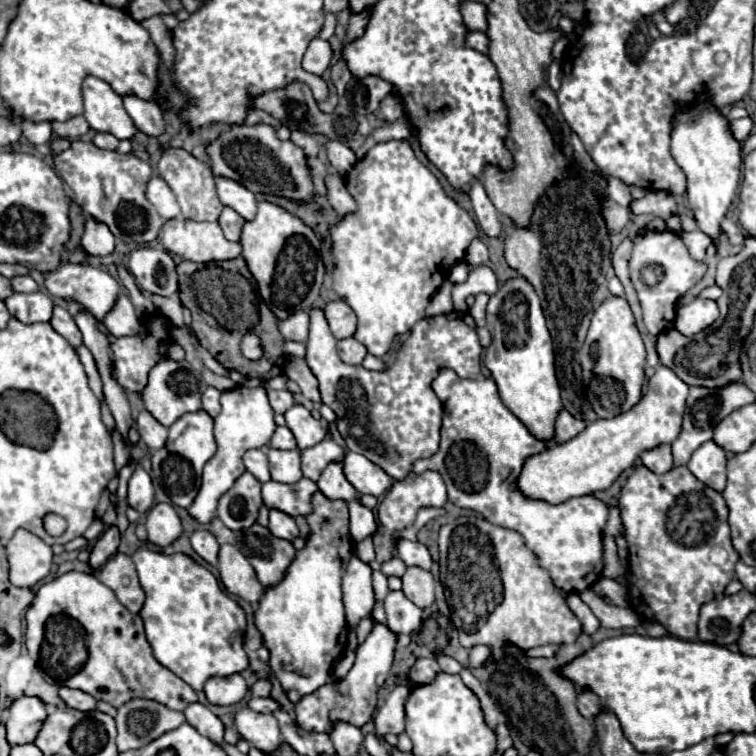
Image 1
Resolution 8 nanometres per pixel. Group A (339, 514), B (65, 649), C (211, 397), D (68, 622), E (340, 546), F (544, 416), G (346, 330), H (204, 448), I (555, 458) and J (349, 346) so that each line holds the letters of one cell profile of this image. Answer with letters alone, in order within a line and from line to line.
A E
B D
C
F
G
H
I
J

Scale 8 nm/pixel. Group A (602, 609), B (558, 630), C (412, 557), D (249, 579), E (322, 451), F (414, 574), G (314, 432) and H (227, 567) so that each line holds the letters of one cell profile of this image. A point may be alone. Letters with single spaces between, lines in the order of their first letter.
A
B
C
D H
E
F
G

